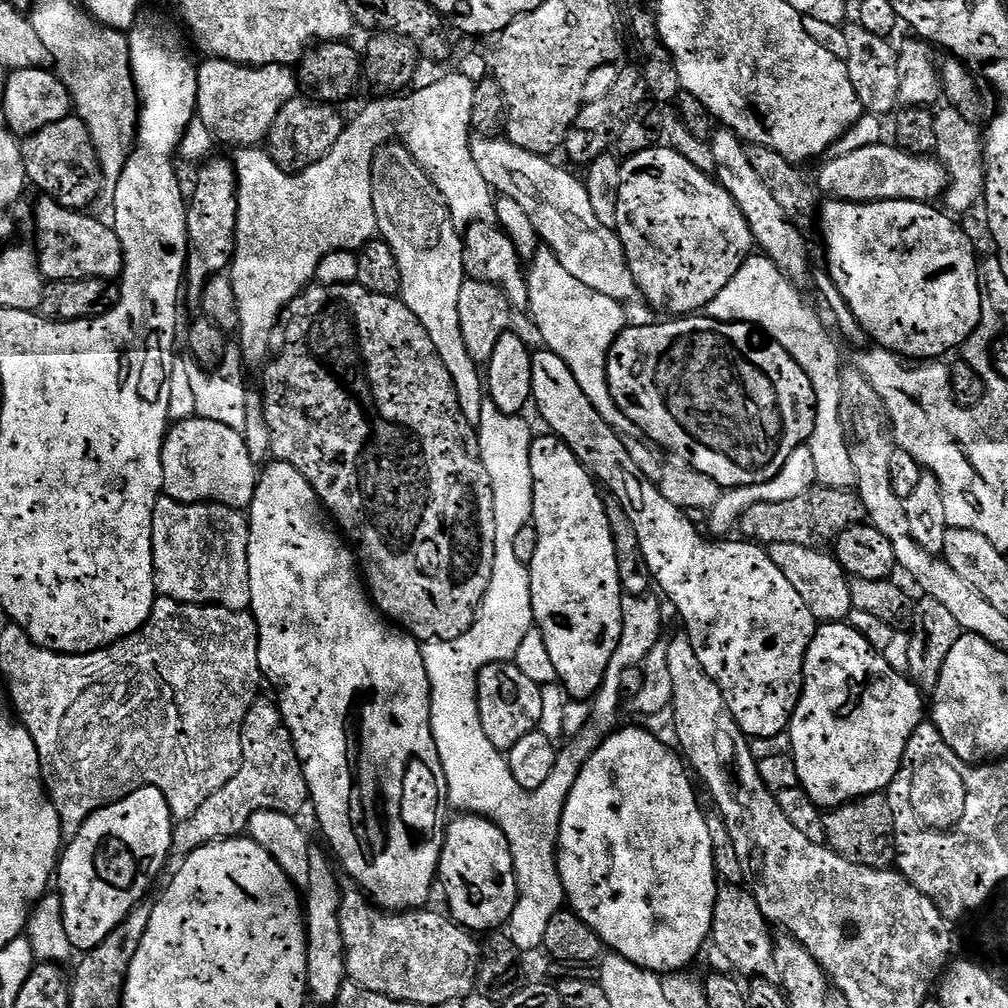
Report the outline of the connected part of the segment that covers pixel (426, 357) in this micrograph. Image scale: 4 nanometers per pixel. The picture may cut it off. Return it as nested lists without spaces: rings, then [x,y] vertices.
[[[313,282],[292,299],[286,309],[286,316],[289,320],[288,325],[287,320],[283,325],[284,345],[277,356],[275,353],[267,361],[263,369],[264,417],[270,430],[271,455],[276,460],[294,466],[302,478],[310,482],[335,527],[355,549],[358,567],[372,603],[391,623],[399,626],[409,636],[415,636],[420,642],[462,638],[462,634],[466,634],[466,630],[470,630],[476,621],[480,603],[486,598],[486,590],[494,574],[494,490],[490,486],[490,474],[486,474],[486,466],[480,457],[477,429],[462,414],[450,370],[446,370],[442,358],[438,358],[438,350],[434,350],[434,342],[430,342],[426,326],[414,318],[403,300],[396,296],[374,294],[359,282],[338,286]]]

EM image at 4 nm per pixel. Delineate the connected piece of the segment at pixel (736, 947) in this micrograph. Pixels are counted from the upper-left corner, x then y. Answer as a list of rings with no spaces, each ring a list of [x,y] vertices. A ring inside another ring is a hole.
[[[725,883],[717,887],[710,940],[718,946],[718,950],[722,950],[722,954],[726,954],[733,969],[741,977],[772,978],[777,975],[774,958],[776,945],[773,933],[770,934],[768,931],[770,931],[768,919],[762,914],[760,903],[752,897],[747,887]]]

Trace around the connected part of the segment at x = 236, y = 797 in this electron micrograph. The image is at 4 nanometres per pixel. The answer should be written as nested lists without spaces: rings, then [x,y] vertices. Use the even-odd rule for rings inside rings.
[[[265,698],[250,706],[242,722],[242,766],[218,794],[210,794],[205,804],[190,818],[179,821],[172,829],[172,851],[177,857],[190,855],[207,844],[231,840],[247,833],[250,818],[262,810],[274,810],[296,816],[310,804],[304,767],[296,753],[290,730],[279,707]]]

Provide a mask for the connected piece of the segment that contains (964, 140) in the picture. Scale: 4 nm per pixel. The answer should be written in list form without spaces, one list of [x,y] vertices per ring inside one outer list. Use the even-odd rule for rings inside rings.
[[[947,106],[941,107],[941,112],[935,113],[935,130],[937,141],[935,155],[948,172],[949,185],[942,200],[946,202],[945,209],[953,215],[964,214],[984,197],[985,162],[983,135],[979,127],[970,125],[969,120],[962,118],[958,110]]]

